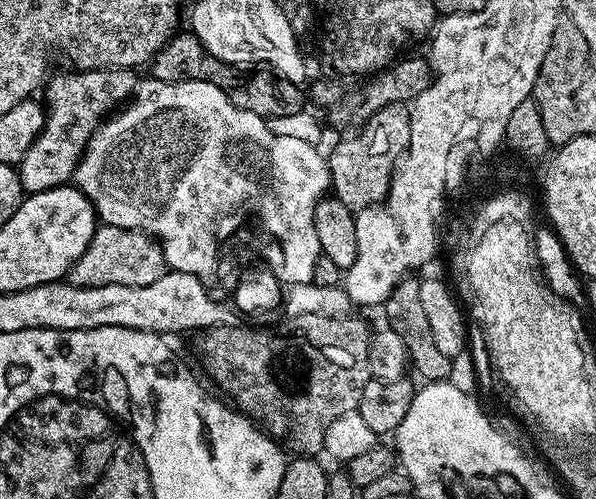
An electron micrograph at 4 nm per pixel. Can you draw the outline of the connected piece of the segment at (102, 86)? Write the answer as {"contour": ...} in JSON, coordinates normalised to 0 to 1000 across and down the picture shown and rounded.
{"contour":[[[220,136],[117,146],[87,146],[76,166],[79,196],[72,263],[55,281],[49,305],[42,305],[29,335],[32,359],[45,389],[76,385],[91,373],[117,367],[124,359],[129,329],[139,319],[146,285],[174,238],[225,190],[230,170],[228,142]]]}

